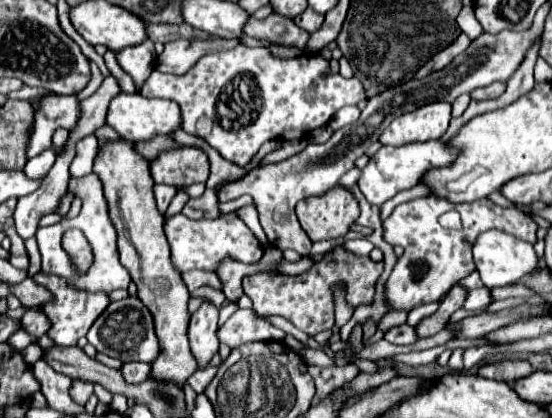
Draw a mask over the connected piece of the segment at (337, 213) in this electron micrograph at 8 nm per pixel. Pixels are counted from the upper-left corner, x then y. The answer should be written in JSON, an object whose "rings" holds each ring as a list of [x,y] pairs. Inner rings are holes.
{"rings":[[[335,186],[323,196],[301,200],[295,212],[307,236],[317,242],[345,236],[359,218],[359,204],[347,188]]]}

